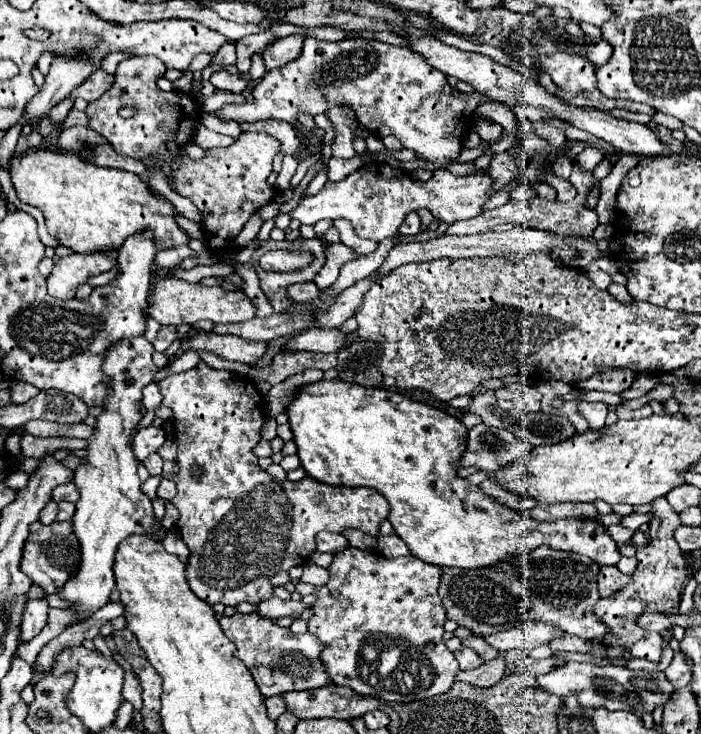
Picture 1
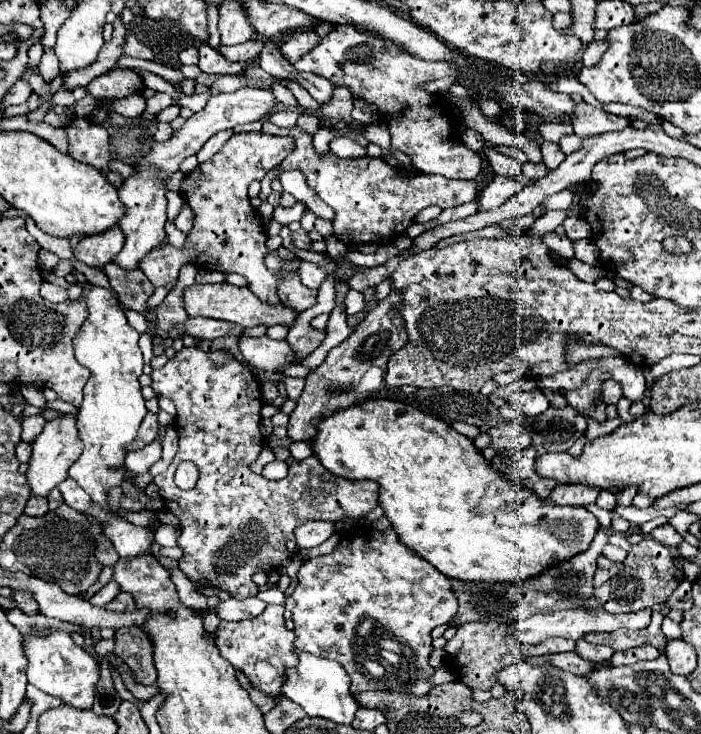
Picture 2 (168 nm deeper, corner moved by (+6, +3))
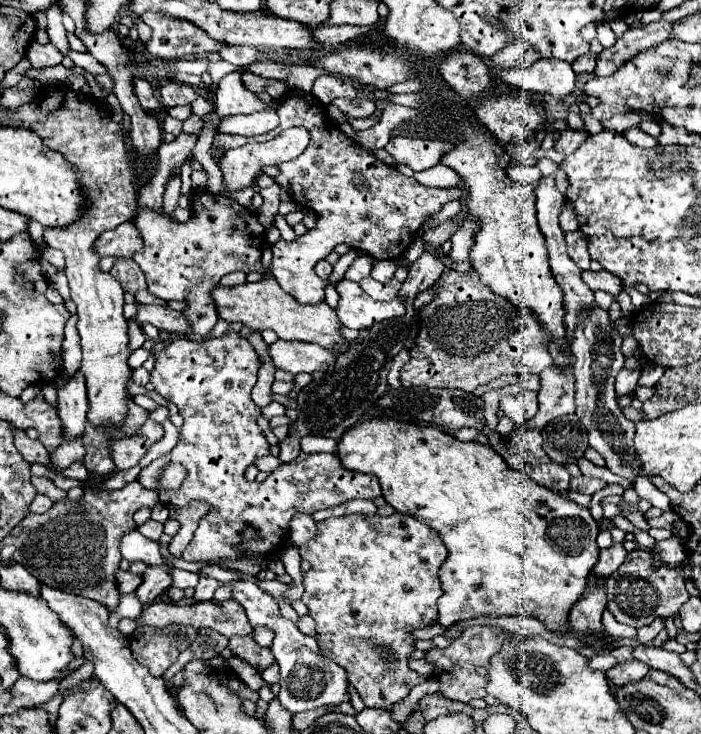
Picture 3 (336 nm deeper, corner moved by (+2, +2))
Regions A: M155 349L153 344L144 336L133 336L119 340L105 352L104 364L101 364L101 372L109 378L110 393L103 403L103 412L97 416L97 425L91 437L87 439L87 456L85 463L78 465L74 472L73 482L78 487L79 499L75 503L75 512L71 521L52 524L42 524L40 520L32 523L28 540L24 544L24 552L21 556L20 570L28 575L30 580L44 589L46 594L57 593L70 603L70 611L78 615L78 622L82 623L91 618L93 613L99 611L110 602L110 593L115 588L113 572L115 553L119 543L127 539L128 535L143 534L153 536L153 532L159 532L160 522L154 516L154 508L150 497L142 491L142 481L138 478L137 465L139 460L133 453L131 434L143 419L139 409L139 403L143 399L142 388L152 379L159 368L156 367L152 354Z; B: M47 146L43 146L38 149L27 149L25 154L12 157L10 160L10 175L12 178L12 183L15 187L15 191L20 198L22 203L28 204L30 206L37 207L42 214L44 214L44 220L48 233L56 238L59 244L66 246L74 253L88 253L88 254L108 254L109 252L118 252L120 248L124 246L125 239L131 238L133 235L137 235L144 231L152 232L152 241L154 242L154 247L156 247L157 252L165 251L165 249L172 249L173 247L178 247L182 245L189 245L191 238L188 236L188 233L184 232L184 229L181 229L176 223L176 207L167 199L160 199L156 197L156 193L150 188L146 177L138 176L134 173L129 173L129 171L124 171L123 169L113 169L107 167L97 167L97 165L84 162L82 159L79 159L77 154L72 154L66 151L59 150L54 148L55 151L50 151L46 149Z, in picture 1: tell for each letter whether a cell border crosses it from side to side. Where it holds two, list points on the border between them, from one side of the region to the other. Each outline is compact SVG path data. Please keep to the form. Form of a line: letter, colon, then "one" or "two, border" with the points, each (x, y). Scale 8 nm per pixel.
A: two, border (71, 521), (72, 533), (79, 549), (79, 562), (74, 573), (56, 590), (57, 592)
B: one

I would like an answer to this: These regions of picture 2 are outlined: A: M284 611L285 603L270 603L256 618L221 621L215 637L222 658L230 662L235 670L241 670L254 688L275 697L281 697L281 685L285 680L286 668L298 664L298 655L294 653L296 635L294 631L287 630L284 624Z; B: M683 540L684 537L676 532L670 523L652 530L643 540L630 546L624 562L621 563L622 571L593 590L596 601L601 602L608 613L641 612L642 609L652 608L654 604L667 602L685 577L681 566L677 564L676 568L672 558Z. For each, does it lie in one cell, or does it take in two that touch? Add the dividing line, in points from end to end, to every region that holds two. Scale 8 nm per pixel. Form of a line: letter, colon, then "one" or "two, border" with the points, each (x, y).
A: one
B: two, border (647, 536), (664, 543), (674, 550)

